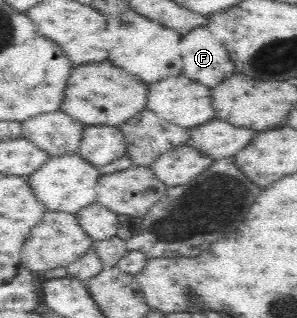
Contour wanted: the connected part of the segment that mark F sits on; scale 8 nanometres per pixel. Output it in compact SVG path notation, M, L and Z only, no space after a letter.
M198 27L182 37L181 59L182 75L208 88L234 73L234 65L230 63L226 49L206 27Z

